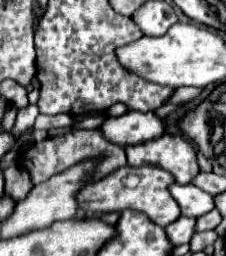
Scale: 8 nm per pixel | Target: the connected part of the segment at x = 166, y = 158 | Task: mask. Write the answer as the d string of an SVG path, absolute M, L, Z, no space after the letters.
M160 136L156 140L148 140L144 144L126 146L126 156L130 166L152 164L174 176L176 184L188 184L192 176L200 172L196 164L196 152L190 142L182 136Z

